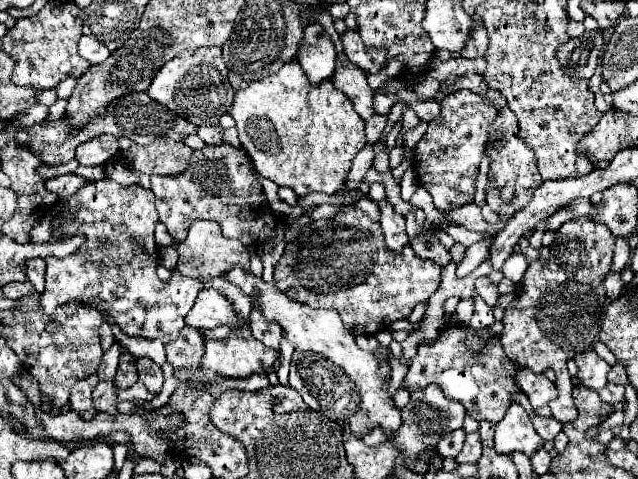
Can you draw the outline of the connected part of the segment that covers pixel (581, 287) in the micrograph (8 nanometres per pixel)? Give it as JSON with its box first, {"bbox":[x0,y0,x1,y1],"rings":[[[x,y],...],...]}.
{"bbox":[501,217,615,423],"rings":[[[587,217],[563,223],[549,249],[549,261],[533,261],[529,265],[521,281],[523,291],[517,293],[517,297],[505,309],[505,327],[501,333],[505,355],[513,363],[531,369],[533,373],[543,373],[549,367],[557,373],[555,385],[559,389],[559,399],[551,401],[549,407],[553,417],[561,423],[569,423],[577,417],[577,407],[571,395],[573,385],[565,363],[581,351],[591,349],[597,339],[601,311],[605,305],[605,291],[601,281],[609,273],[613,247],[615,239],[601,223],[595,223]]]}

